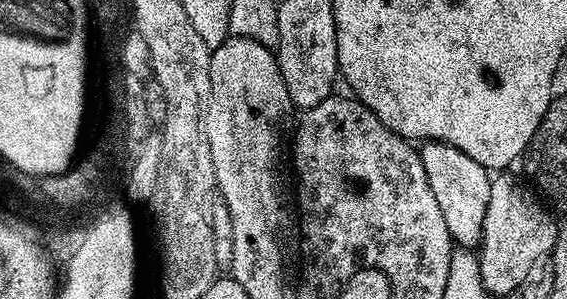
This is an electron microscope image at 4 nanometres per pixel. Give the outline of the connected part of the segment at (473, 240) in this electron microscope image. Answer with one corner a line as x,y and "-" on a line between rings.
430,139
420,147
421,161
447,221
448,232
460,247
478,247
484,233
487,208
490,204
492,177
471,154
459,150
456,144

